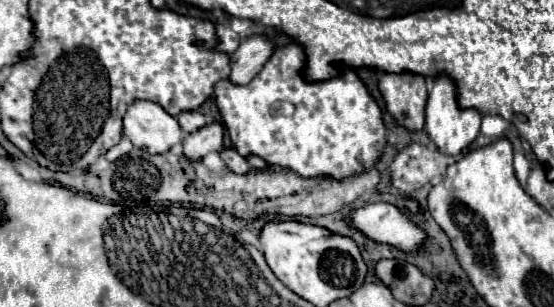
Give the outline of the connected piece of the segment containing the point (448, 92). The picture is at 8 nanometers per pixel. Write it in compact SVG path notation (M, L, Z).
M437 75L437 77L433 77L433 85L429 91L425 123L427 123L427 133L429 133L431 141L439 147L439 151L447 153L447 155L457 155L465 147L469 147L475 141L475 137L479 135L481 113L477 109L461 109L457 103L457 89L455 89L455 83L451 81L451 77Z

